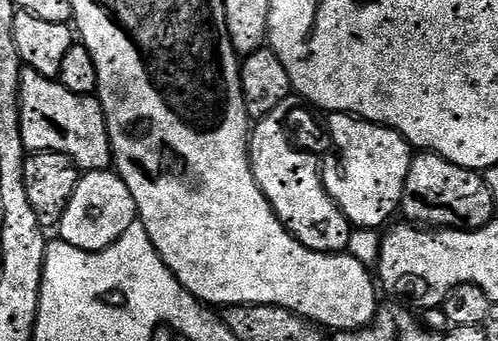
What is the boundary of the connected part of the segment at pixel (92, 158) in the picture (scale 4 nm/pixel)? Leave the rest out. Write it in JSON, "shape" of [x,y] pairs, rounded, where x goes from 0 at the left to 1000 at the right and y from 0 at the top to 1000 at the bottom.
{"shape":[[[50,199],[40,220],[40,381],[50,440],[68,449],[90,449],[104,437],[110,449],[129,449],[163,499],[217,496],[227,481],[225,422],[209,346],[209,317],[191,282],[167,284],[149,279],[149,267],[133,267],[118,235],[80,226],[76,208]]]}

